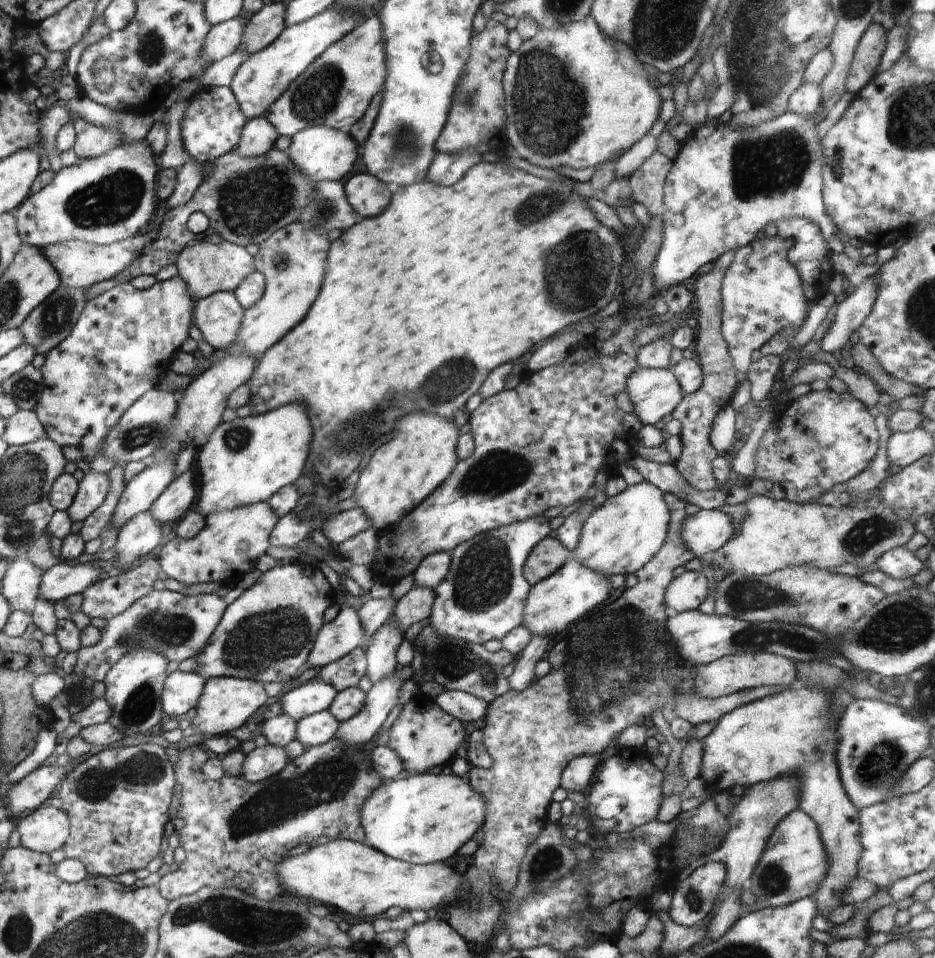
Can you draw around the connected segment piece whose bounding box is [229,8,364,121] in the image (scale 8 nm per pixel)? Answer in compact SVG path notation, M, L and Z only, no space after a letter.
M326 9L297 25L285 26L266 48L250 55L240 63L229 87L232 89L246 120L264 117L273 102L320 56L331 44L362 23L364 13L348 9Z

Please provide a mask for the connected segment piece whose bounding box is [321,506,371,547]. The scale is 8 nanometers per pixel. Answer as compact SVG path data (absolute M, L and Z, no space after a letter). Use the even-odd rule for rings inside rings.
M357 506L355 509L340 511L335 515L328 516L323 522L321 530L335 547L370 526L365 512Z

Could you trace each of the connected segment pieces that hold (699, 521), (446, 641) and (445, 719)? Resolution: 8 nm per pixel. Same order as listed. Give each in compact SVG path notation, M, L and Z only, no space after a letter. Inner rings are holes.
M700 509L683 520L681 539L694 557L709 557L736 534L738 522L728 512Z
M432 625L423 626L410 642L415 652L422 656L425 672L432 673L433 680L442 684L446 691L464 691L485 700L488 704L510 691L508 679L502 675L502 670L516 659L507 650L491 652L481 644L437 635Z
M423 692L403 706L390 729L388 746L394 749L404 768L412 774L428 773L436 766L447 768L451 760L462 752L469 735L456 717L444 712L435 699Z

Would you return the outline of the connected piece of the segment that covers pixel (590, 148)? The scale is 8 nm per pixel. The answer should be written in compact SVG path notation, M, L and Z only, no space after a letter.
M591 14L580 22L559 29L539 28L536 36L525 40L518 50L511 52L503 74L503 91L507 139L520 157L545 169L576 170L616 161L648 134L659 117L663 101L630 48L606 37Z

